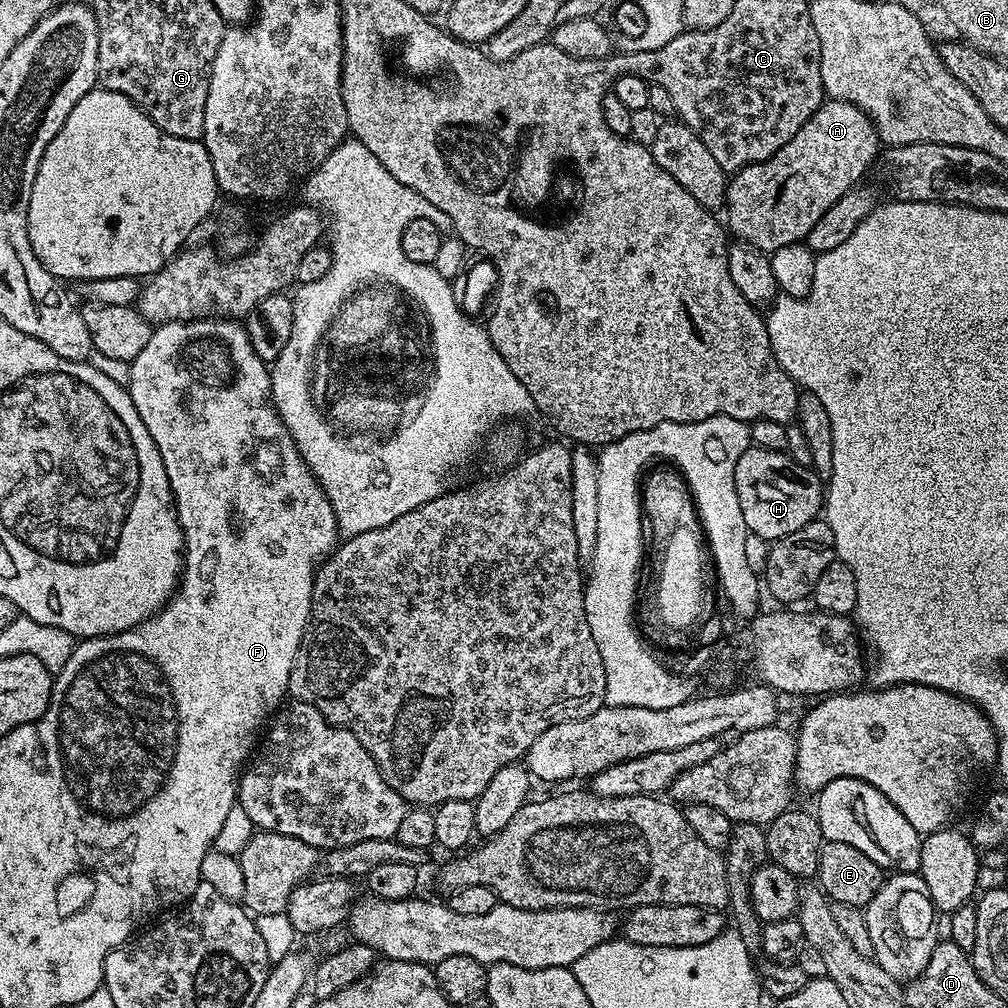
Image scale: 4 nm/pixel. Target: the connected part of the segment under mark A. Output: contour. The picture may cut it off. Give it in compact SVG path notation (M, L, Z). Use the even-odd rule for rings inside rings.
M825 99L782 150L769 160L740 169L728 180L727 231L763 254L807 241L814 222L861 183L859 180L876 156L876 144L876 130L863 110L844 100Z

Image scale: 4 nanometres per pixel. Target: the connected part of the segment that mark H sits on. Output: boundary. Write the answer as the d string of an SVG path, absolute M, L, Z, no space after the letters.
M750 446L740 455L734 470L738 502L748 531L769 542L797 535L809 522L817 519L822 508L822 504L816 501L817 477L807 471L804 473L788 455L787 451L775 452Z

